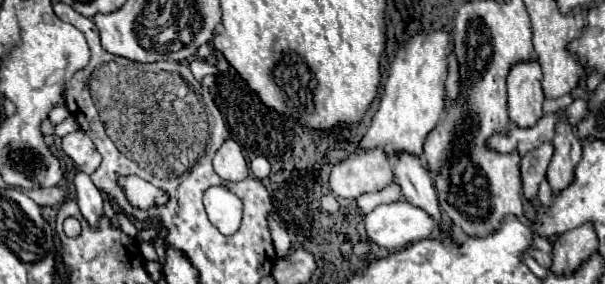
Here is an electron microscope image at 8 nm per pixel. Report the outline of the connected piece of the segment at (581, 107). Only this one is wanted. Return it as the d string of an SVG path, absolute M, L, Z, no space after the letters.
M574 100L564 112L566 112L568 122L574 126L574 120L578 120L578 116L582 116L582 112L586 112L586 100Z

